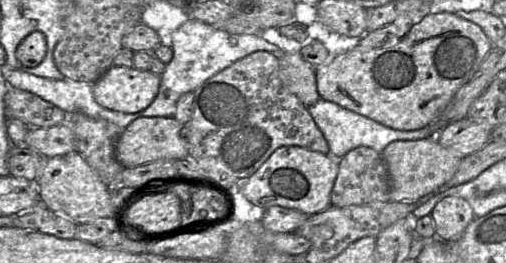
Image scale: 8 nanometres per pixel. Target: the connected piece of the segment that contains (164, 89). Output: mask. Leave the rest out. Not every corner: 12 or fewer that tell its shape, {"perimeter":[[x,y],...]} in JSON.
{"perimeter":[[189,19],[173,32],[172,60],[153,102],[107,121],[120,133],[140,117],[174,117],[179,97],[257,51],[262,35]]}

